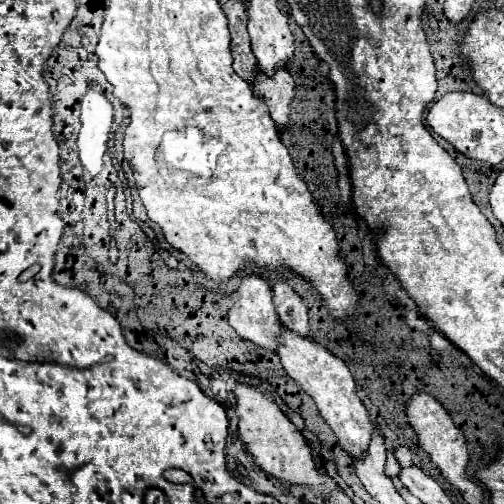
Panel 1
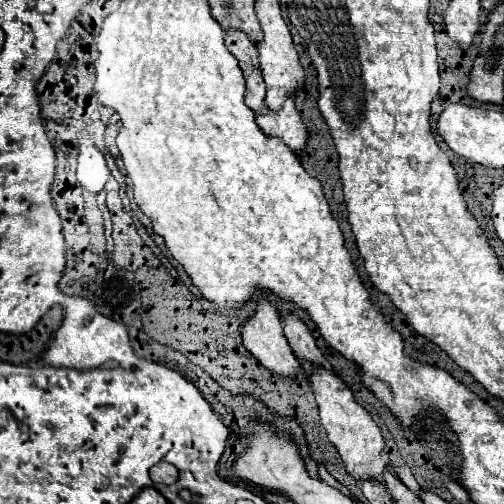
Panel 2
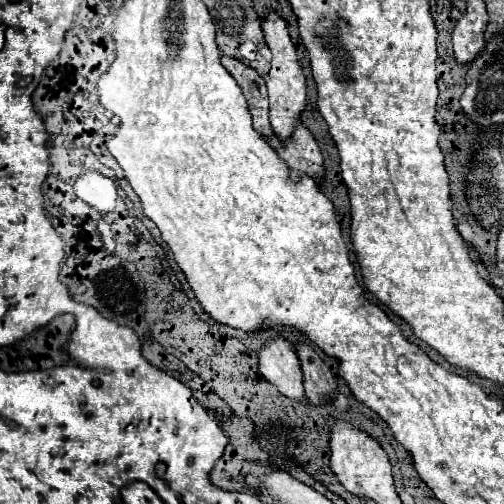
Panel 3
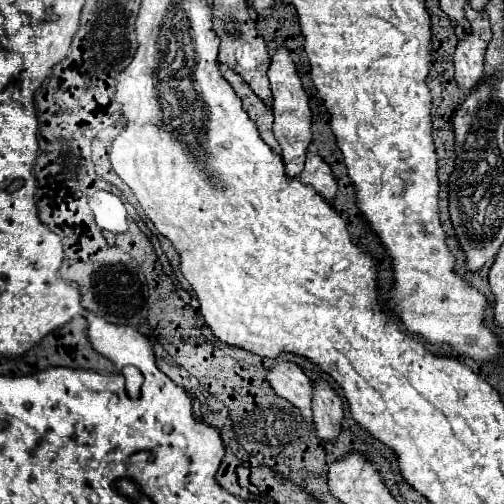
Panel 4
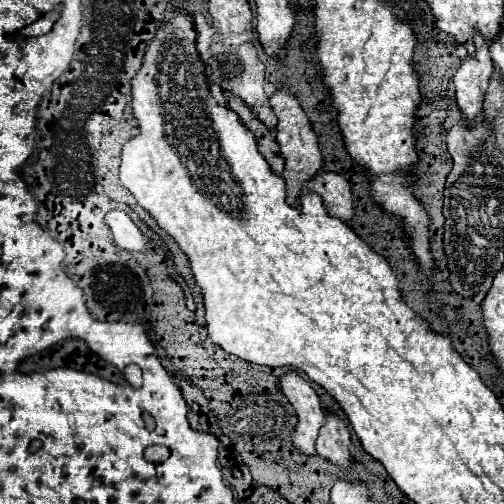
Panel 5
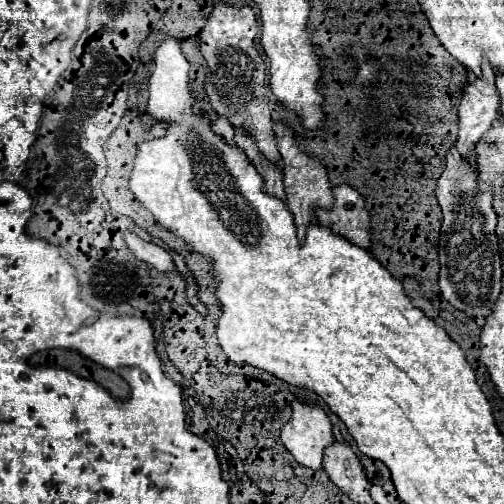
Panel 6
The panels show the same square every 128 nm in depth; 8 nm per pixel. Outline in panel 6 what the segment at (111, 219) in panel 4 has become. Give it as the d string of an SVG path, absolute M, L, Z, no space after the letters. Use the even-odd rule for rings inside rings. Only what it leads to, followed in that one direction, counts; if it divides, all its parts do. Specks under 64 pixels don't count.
M126 232L124 236L126 236L126 246L132 250L132 254L138 260L142 260L142 262L146 262L146 264L150 264L150 266L154 266L156 270L162 270L162 272L170 272L174 268L174 262L164 248L142 240L134 232Z

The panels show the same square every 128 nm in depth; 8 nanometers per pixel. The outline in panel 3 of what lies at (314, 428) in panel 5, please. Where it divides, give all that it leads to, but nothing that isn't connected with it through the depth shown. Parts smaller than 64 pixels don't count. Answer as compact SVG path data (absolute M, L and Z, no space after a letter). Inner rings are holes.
M276 334L270 342L266 342L258 352L258 370L260 374L272 382L284 396L300 400L304 396L302 390L302 370L292 344Z

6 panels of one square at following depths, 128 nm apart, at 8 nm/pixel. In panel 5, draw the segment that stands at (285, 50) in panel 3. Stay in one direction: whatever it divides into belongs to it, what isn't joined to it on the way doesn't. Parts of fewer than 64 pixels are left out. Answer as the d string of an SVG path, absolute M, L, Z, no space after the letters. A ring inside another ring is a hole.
M282 86L270 96L270 102L272 102L272 110L274 110L276 118L278 118L276 142L280 144L280 152L284 156L284 160L286 160L282 178L286 180L288 202L296 204L296 198L298 198L298 192L304 186L304 180L308 180L308 176L314 176L322 168L322 156L320 156L320 150L318 150L318 138L316 138L316 132L312 130L312 124L310 124L306 112L302 110L298 98L294 96L294 92L290 92L286 86Z

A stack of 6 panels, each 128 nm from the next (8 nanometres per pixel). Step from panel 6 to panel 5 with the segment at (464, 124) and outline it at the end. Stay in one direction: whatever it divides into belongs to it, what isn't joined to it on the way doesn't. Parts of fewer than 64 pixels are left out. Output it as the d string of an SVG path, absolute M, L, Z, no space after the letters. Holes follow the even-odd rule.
M480 32L474 36L476 52L462 58L456 74L454 74L454 86L456 86L456 100L460 110L466 116L466 122L472 124L478 114L482 112L482 100L484 92L488 88L488 80L492 74L492 58L488 52L490 42L484 40Z

